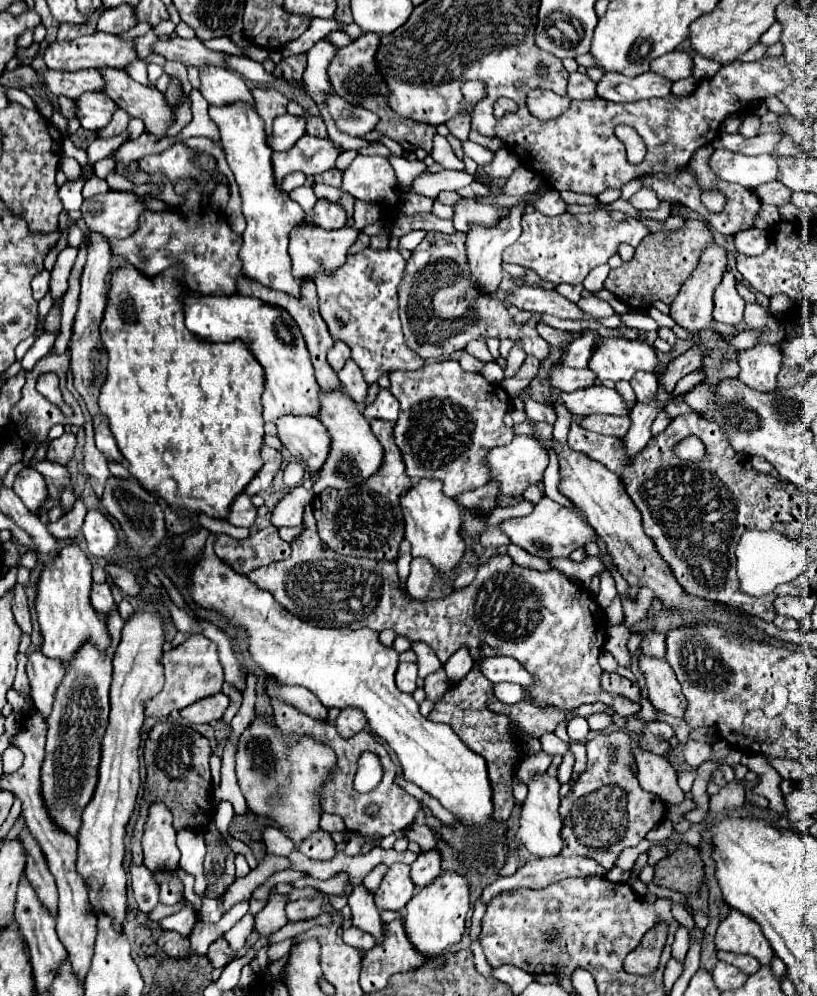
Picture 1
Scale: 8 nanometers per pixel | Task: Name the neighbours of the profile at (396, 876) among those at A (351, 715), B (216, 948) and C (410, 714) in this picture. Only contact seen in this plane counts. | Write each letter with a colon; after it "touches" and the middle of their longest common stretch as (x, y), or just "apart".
A: apart
B: apart
C: apart

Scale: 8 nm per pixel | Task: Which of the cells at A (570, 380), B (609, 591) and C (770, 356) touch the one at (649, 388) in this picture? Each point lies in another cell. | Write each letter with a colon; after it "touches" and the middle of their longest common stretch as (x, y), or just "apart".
A: apart
B: apart
C: apart

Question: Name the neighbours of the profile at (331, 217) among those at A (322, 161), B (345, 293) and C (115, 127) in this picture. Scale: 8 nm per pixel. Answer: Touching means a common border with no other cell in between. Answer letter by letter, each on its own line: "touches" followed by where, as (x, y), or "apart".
A: apart
B: apart
C: apart

